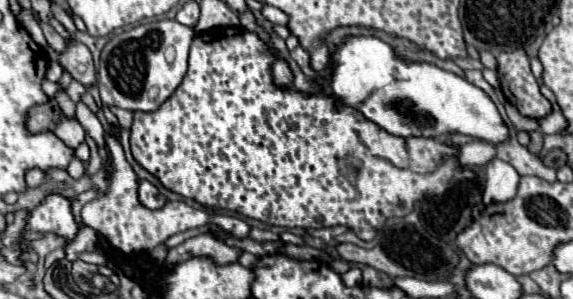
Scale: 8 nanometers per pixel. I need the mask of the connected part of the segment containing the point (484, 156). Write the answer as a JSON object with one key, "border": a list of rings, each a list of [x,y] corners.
{"border":[[[475,139],[473,143],[463,145],[457,151],[457,161],[459,165],[467,165],[467,167],[477,167],[477,165],[485,165],[491,157],[495,157],[495,147]]]}

